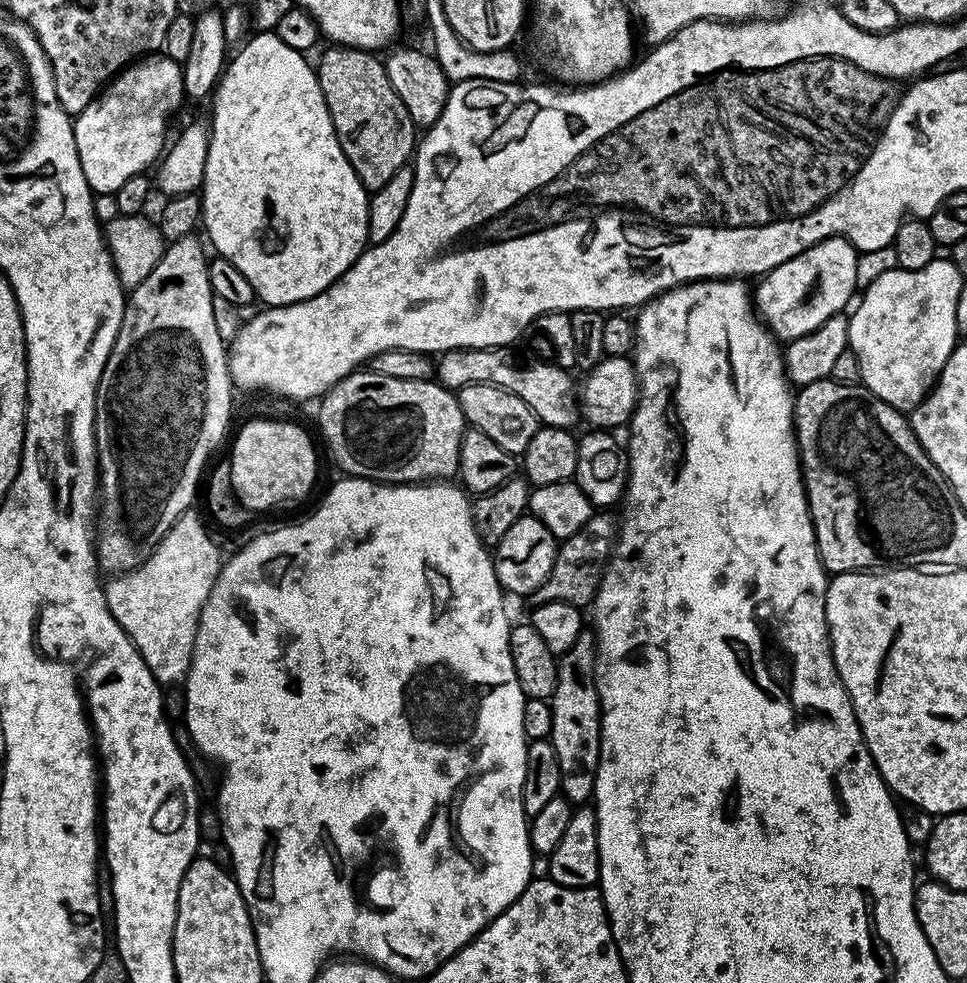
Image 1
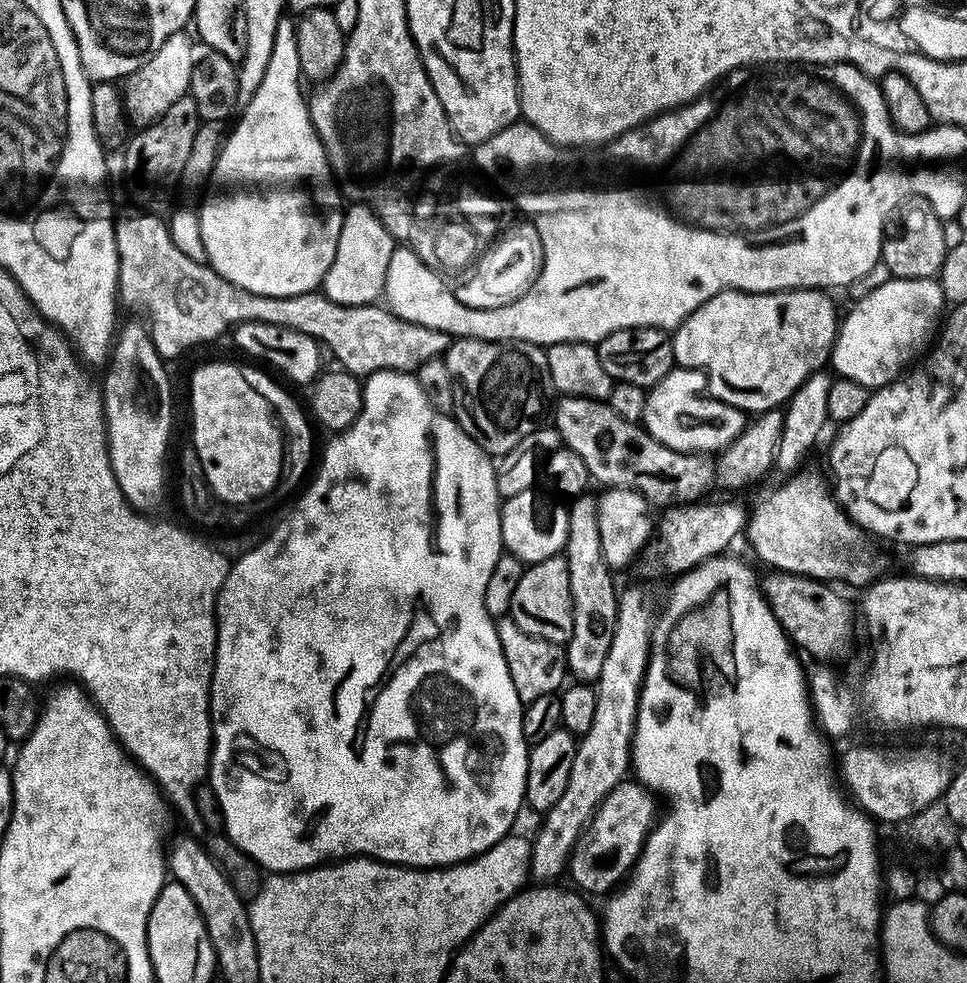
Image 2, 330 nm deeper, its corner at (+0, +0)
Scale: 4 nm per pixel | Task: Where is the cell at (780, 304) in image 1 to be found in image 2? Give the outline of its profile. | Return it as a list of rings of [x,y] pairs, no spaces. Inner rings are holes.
[[[818,288],[789,292],[725,290],[714,294],[674,329],[676,364],[699,368],[708,377],[709,393],[745,414],[787,405],[789,398],[829,363],[838,315],[835,302],[828,296]]]

